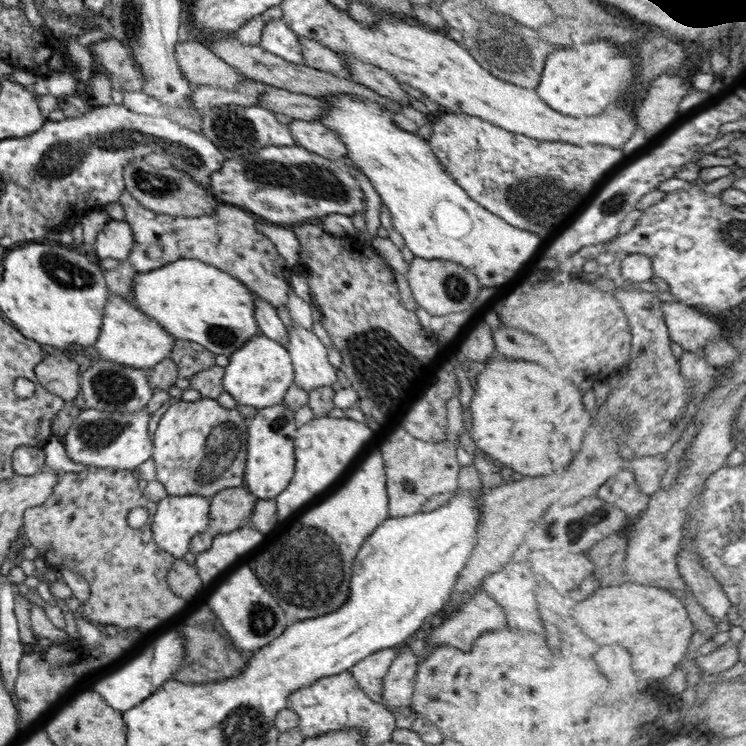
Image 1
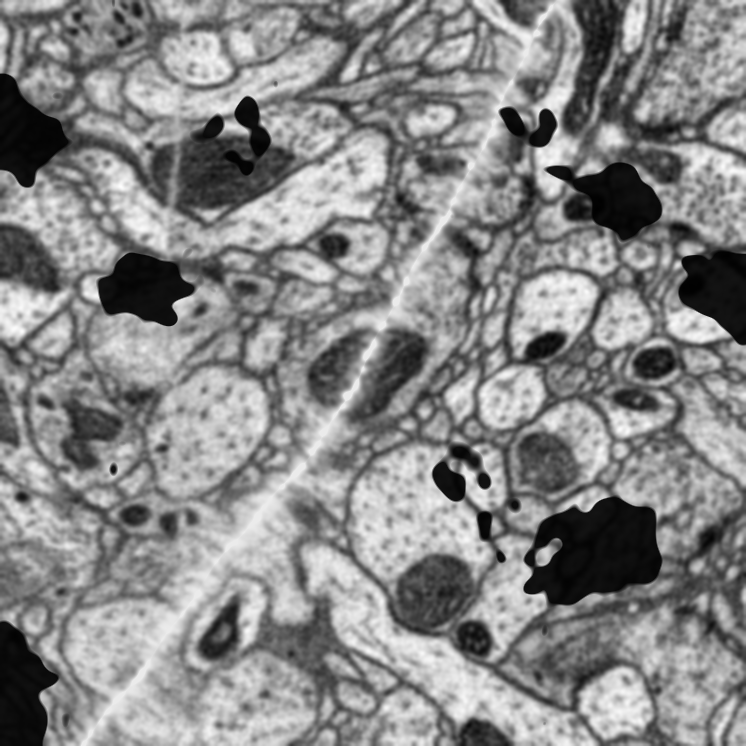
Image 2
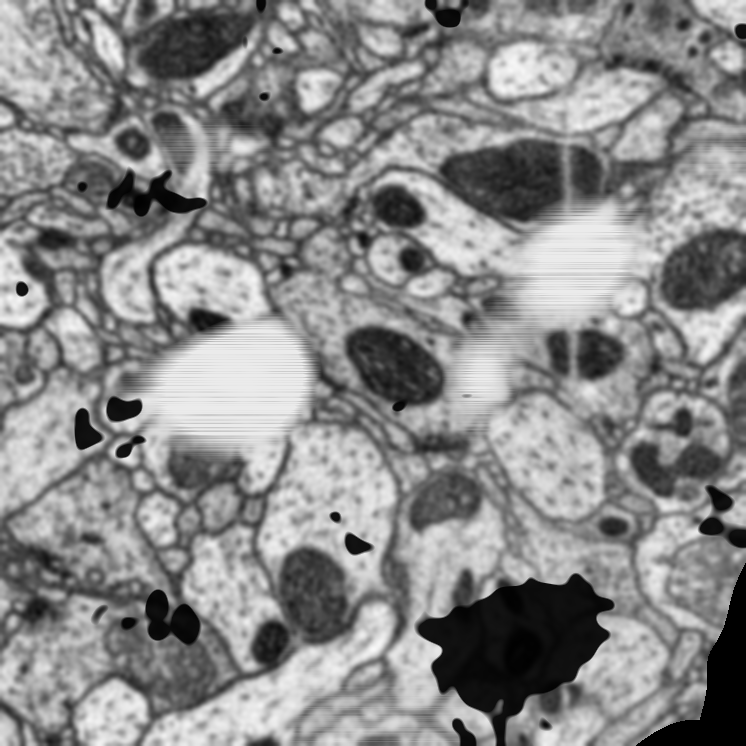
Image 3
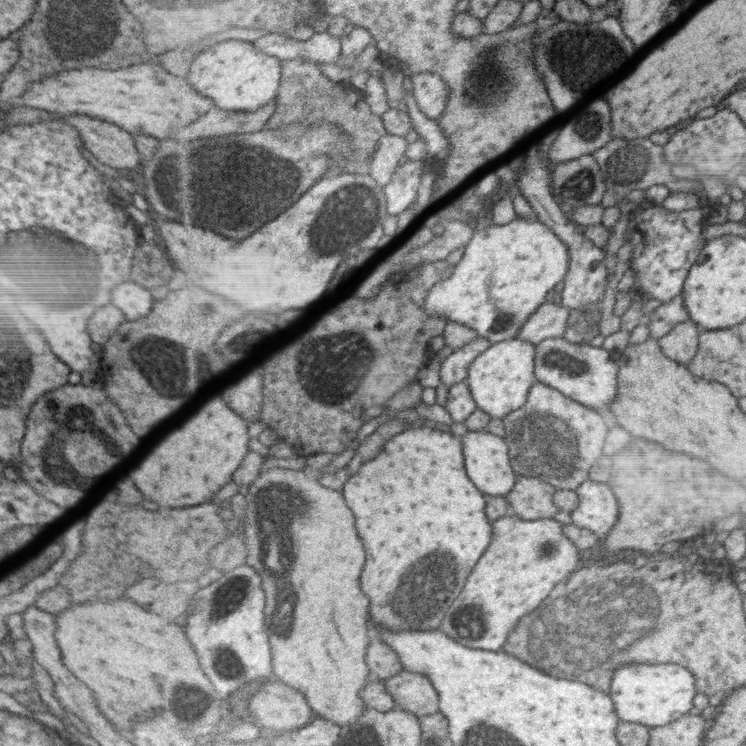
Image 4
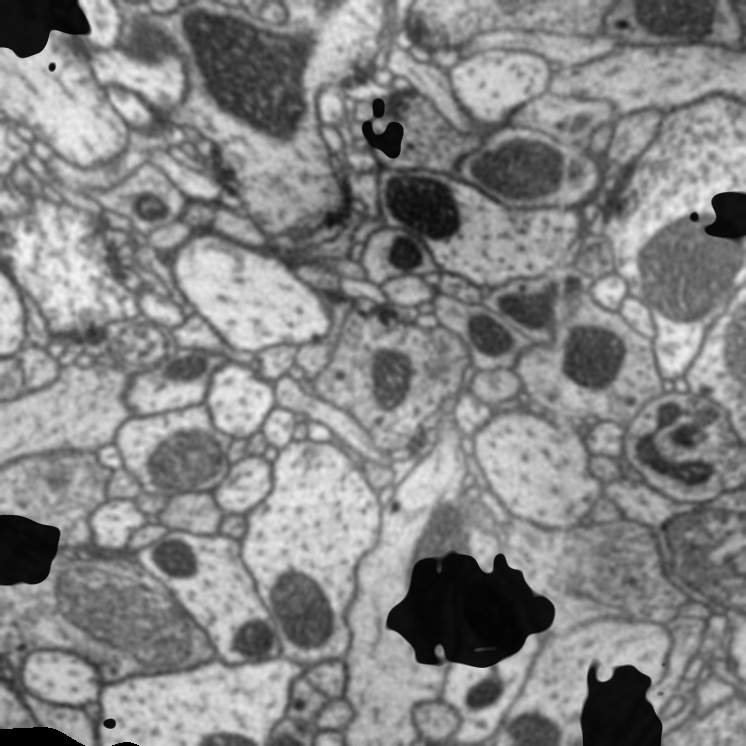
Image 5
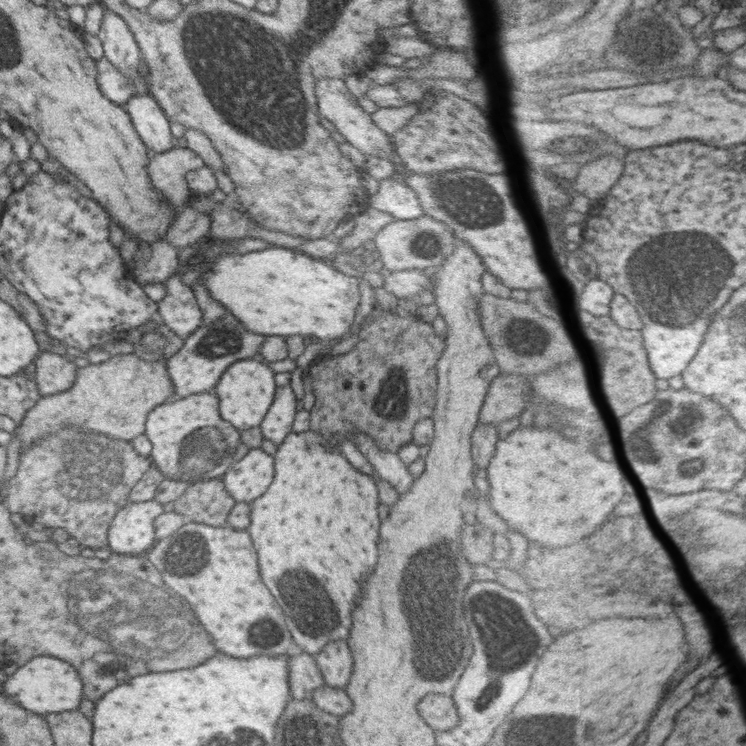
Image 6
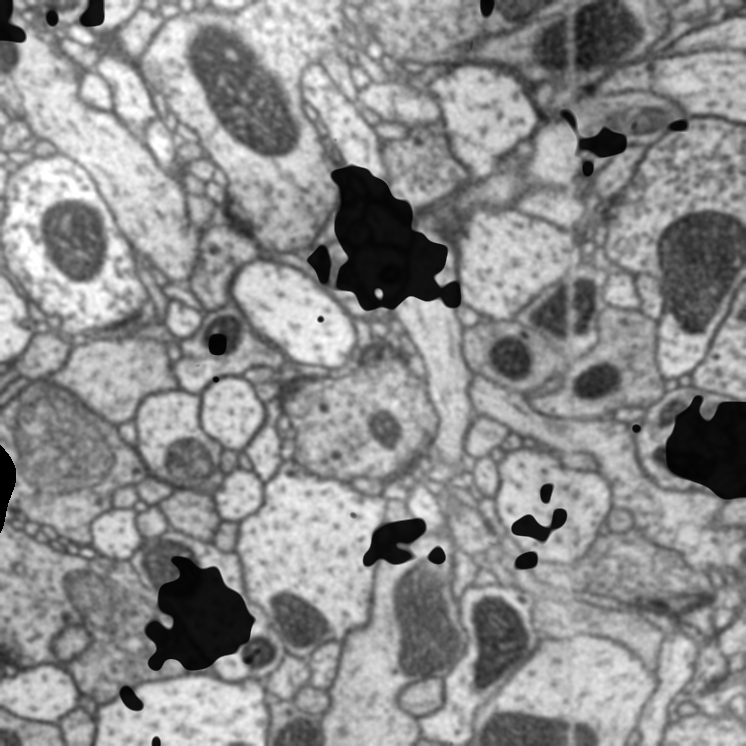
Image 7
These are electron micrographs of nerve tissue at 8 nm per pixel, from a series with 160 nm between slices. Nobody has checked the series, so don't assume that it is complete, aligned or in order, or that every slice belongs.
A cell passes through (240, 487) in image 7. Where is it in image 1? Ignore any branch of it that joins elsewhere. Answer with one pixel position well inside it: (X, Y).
(270, 435)

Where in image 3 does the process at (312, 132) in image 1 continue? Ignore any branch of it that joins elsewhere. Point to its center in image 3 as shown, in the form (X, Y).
(342, 133)

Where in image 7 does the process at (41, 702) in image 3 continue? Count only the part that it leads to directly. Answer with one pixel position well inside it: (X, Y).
(31, 593)

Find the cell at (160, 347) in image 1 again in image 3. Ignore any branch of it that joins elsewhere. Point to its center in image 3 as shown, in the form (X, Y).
(125, 291)

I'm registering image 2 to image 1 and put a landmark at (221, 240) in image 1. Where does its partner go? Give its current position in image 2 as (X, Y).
(547, 256)

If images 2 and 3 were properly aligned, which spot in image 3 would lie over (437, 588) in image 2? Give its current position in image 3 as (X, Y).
(312, 578)

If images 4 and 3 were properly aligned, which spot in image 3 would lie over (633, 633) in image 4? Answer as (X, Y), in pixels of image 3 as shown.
(111, 663)

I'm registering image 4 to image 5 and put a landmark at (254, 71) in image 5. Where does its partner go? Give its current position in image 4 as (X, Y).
(501, 78)

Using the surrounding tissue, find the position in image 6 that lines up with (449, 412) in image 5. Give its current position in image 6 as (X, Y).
(459, 418)

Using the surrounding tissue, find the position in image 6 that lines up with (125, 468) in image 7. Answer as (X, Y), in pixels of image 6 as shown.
(140, 470)

